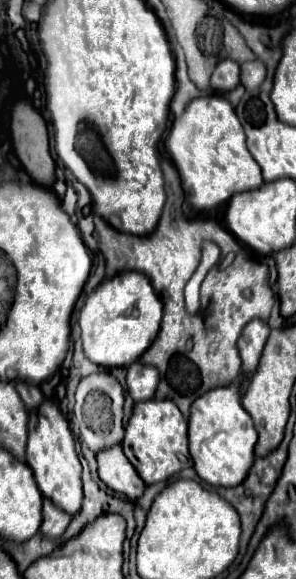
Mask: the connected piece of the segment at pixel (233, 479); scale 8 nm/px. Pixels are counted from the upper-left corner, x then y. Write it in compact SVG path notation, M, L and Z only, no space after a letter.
M239 381L219 389L209 389L203 393L203 397L193 401L187 437L195 471L205 483L211 487L233 487L247 477L247 471L255 459L253 447L257 443L257 431L253 427L251 415L241 405Z

